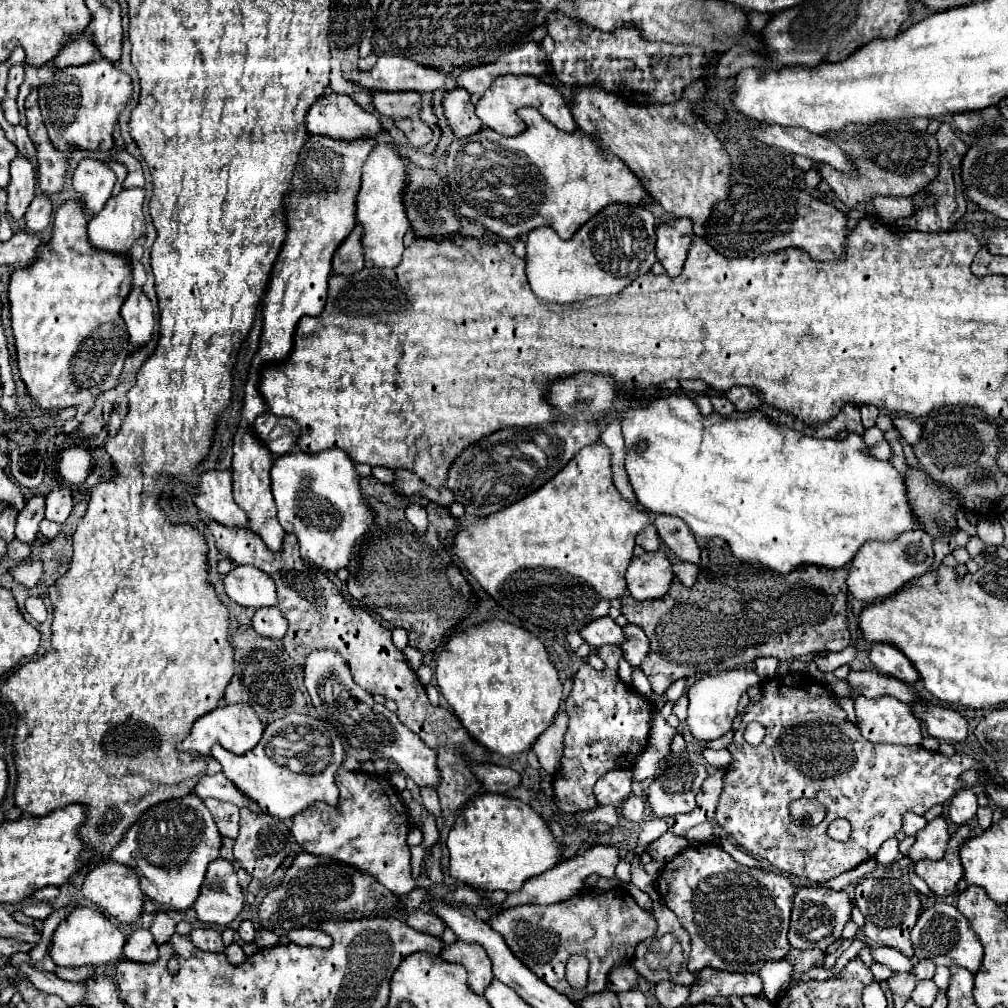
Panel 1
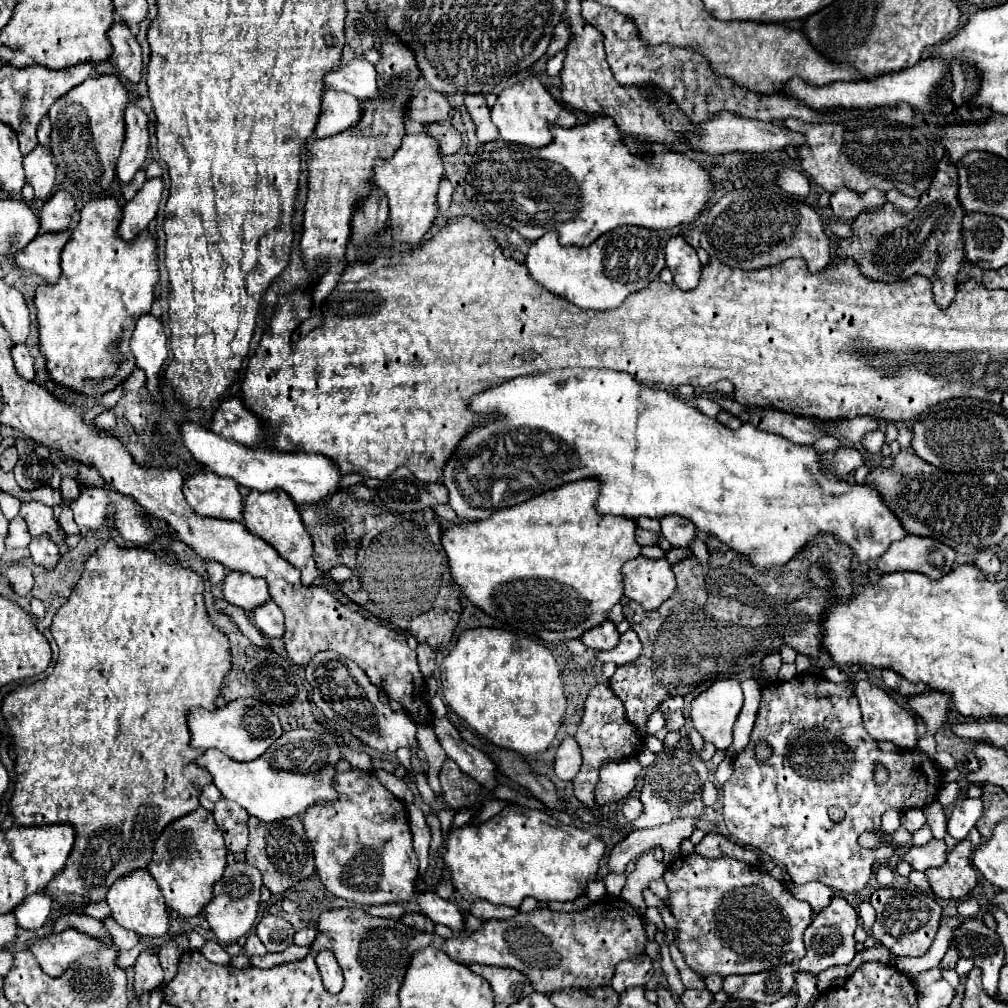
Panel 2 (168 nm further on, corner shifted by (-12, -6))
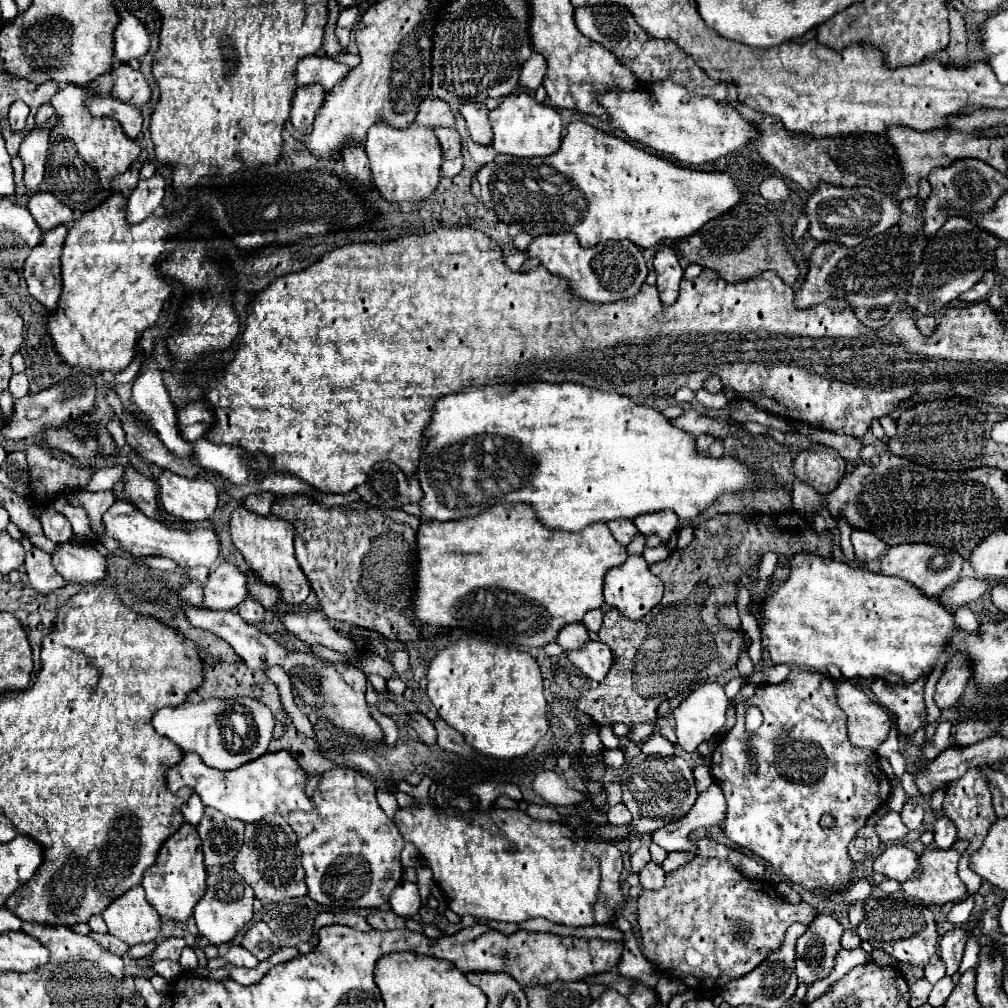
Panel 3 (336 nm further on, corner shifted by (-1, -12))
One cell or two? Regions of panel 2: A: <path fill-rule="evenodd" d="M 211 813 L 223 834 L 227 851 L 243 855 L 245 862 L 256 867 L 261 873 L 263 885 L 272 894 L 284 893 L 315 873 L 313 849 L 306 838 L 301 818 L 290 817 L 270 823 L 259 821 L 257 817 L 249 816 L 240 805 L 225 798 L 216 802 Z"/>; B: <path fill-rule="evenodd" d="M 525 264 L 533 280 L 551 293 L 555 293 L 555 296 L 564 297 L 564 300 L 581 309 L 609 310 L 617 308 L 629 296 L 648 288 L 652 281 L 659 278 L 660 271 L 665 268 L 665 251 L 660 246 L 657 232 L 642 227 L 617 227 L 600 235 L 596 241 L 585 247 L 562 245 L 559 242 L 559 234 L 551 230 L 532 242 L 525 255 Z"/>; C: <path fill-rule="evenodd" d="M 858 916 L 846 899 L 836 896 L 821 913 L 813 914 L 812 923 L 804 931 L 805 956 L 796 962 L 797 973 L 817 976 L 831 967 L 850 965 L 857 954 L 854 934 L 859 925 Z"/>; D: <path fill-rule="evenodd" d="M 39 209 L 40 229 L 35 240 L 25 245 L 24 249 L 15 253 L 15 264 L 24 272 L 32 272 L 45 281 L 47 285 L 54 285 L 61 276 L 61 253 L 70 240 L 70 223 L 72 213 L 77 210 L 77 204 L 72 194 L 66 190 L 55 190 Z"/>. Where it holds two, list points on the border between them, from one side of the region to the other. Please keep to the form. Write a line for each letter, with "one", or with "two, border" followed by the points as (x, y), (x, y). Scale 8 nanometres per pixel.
A: two, border (249, 816), (246, 822), (248, 842), (243, 855)
B: one
C: one
D: two, border (68, 230), (53, 232), (39, 232)

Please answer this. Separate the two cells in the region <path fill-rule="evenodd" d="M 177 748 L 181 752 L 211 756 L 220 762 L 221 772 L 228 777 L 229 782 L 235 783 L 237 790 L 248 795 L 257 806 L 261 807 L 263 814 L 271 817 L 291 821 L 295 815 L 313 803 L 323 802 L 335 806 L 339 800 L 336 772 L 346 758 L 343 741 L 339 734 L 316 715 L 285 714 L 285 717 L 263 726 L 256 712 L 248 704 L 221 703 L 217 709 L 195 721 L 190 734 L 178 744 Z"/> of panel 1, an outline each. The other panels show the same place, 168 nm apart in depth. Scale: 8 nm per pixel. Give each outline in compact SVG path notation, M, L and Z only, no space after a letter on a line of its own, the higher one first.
M221 703L217 709L202 715L195 721L190 734L184 738L182 743L178 744L177 748L181 752L211 756L212 747L220 744L224 749L235 753L235 755L244 755L258 745L264 729L265 726L260 722L258 715L248 704L227 705Z
M291 713L265 726L260 742L252 751L244 755L235 755L217 744L212 747L211 758L220 762L221 772L228 777L229 782L235 783L237 790L253 799L253 802L261 807L263 814L291 821L295 815L313 803L323 802L331 806L338 803L336 772L341 768L346 754L339 734L316 715Z

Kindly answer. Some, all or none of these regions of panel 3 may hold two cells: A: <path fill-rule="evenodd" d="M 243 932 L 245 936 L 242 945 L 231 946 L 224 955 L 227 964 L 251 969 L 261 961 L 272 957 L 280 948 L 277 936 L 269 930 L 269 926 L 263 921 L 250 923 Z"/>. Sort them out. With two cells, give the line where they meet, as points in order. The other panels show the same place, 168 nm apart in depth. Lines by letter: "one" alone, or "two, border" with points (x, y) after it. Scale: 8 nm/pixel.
A: two, border (241, 946), (246, 948), (260, 961)

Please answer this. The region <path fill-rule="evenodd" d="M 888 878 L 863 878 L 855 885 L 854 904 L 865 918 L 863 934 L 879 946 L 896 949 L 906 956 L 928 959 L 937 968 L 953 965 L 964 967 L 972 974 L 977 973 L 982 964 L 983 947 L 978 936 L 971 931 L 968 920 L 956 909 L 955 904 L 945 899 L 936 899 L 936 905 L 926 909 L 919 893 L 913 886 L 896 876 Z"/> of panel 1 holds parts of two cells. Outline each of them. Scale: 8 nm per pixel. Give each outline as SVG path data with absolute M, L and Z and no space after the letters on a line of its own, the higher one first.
M896 876L888 878L863 878L855 885L854 904L858 907L865 918L863 934L869 939L869 943L874 942L879 946L896 949L906 956L913 955L912 944L909 941L909 932L915 923L919 912L921 912L923 901L919 893L913 886Z
M936 899L936 905L926 909L922 907L919 912L915 927L909 932L909 941L912 944L913 955L918 959L928 959L937 968L953 965L964 967L972 974L977 973L982 964L983 947L978 936L971 931L968 920L956 909L955 904L947 902L945 899Z

